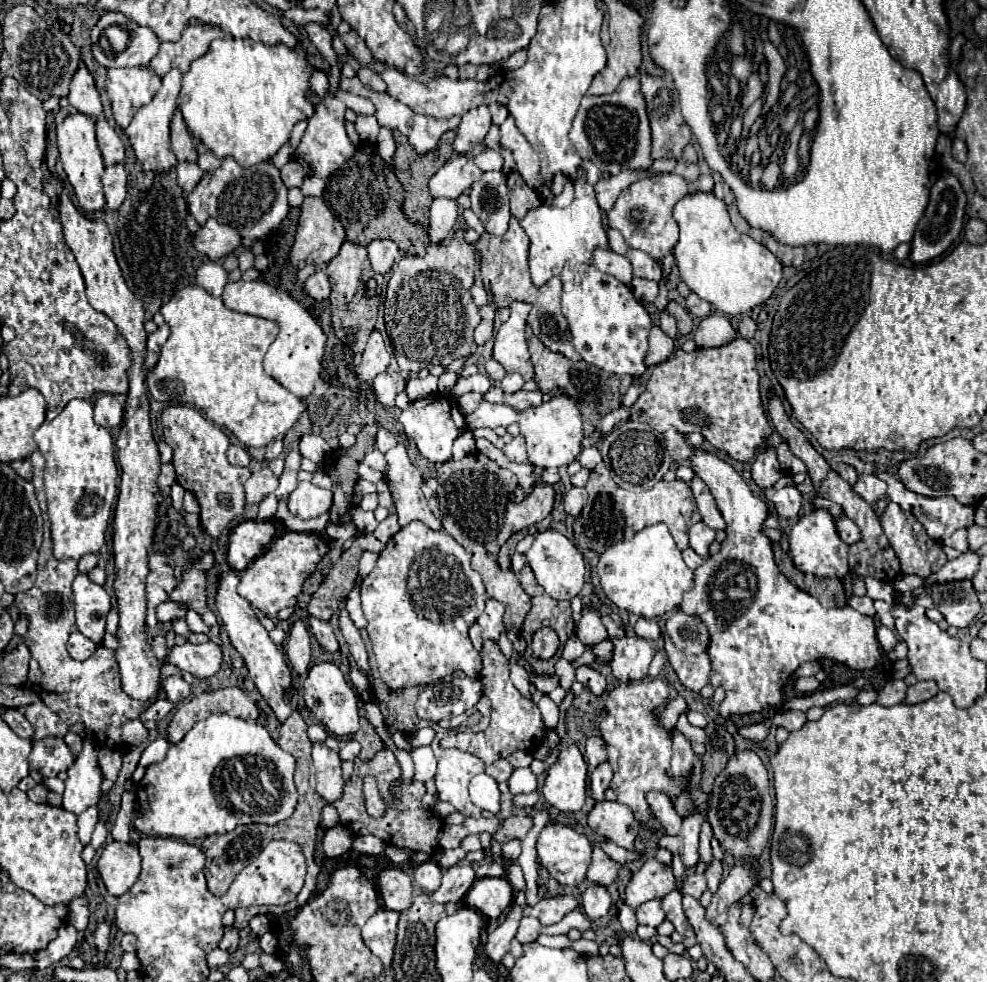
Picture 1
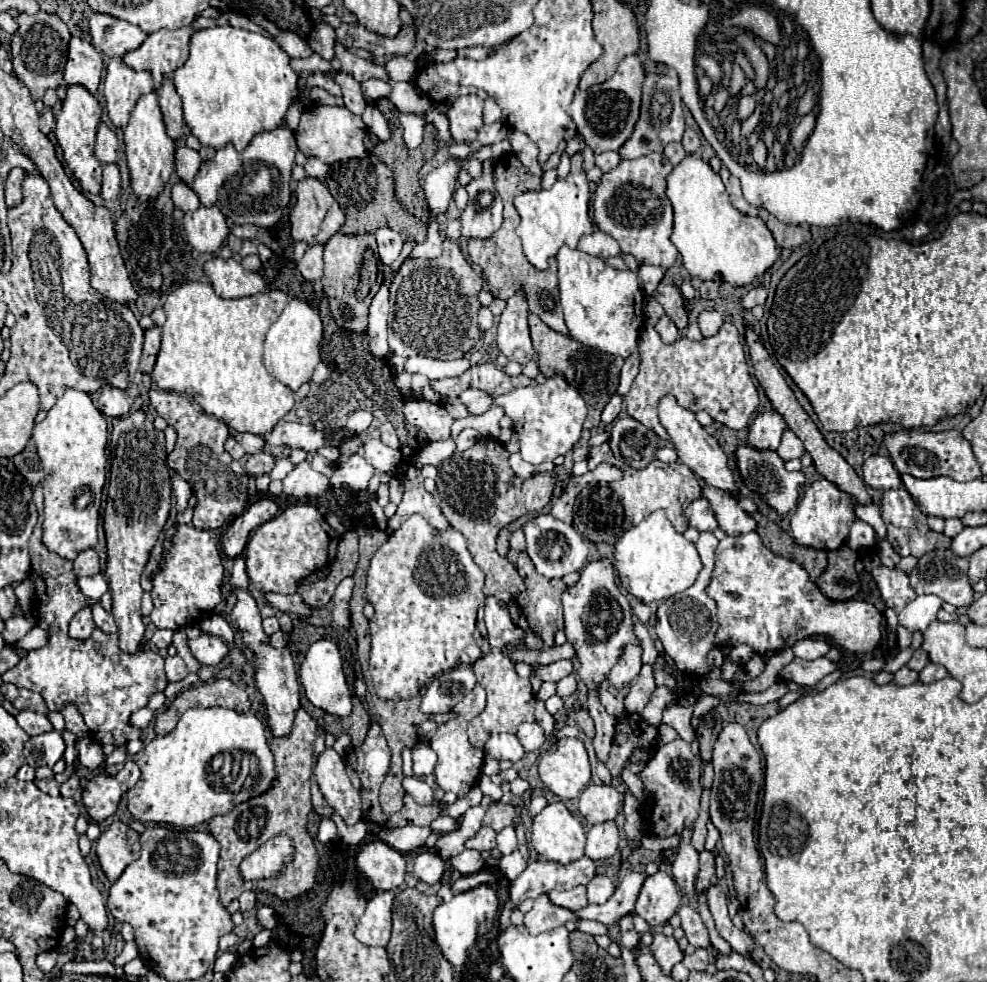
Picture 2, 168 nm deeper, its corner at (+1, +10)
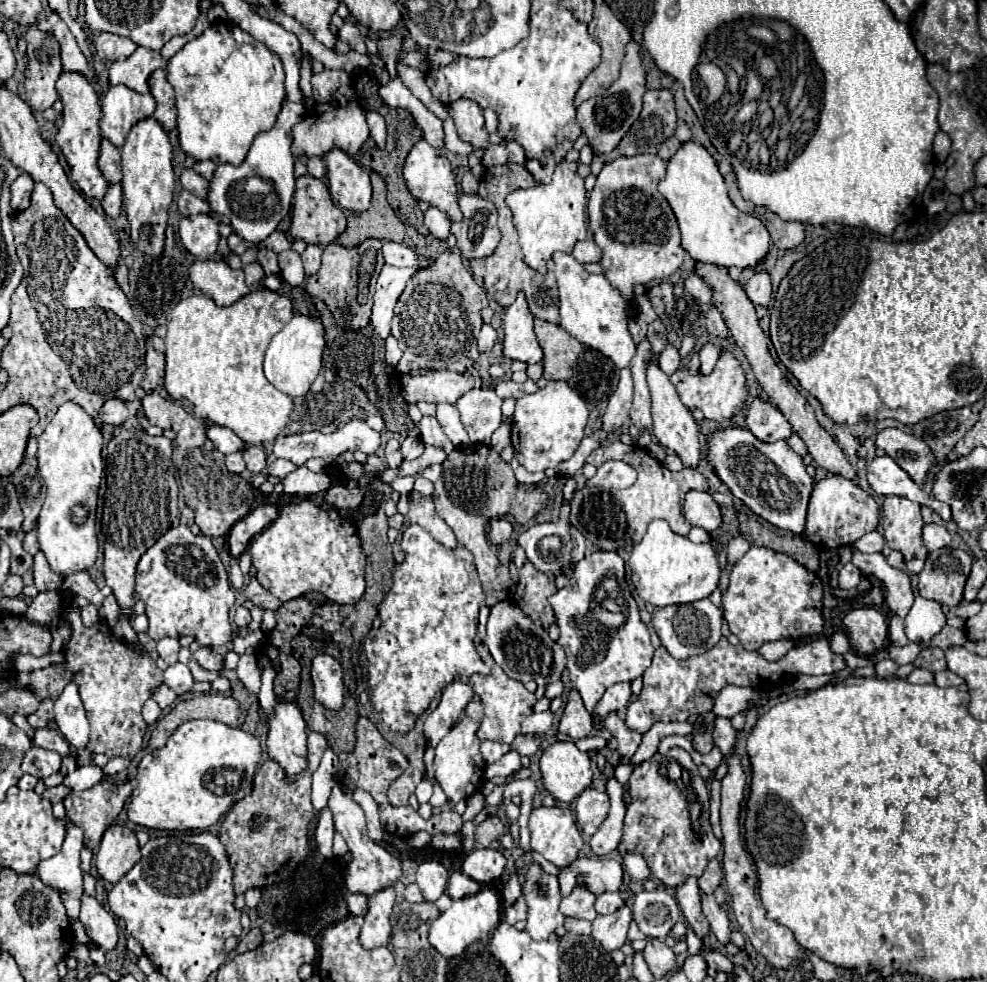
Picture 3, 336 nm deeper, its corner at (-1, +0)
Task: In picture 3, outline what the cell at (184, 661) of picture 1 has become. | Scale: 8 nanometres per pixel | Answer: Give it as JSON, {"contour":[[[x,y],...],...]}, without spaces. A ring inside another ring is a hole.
{"contour":[[[200,647],[196,653],[194,653],[194,659],[200,663],[202,669],[206,671],[214,671],[214,673],[220,673],[222,671],[222,655],[216,653],[214,649],[210,647]]]}

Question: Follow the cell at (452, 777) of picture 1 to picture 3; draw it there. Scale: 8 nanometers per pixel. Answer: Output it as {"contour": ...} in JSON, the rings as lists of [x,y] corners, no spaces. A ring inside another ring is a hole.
{"contour":[[[470,701],[466,707],[466,715],[460,723],[456,723],[452,727],[452,731],[436,745],[436,757],[434,757],[434,773],[436,779],[440,783],[440,787],[444,789],[444,793],[448,795],[448,801],[454,805],[460,799],[468,799],[470,795],[474,795],[482,783],[482,775],[484,775],[484,761],[480,755],[480,739],[476,735],[478,727],[480,727],[480,719],[484,715],[484,707],[480,701]]]}

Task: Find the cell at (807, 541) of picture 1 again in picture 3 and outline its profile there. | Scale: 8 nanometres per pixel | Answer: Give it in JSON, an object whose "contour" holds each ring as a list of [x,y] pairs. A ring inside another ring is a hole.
{"contour":[[[830,473],[828,477],[820,479],[814,485],[804,535],[818,549],[852,545],[864,533],[870,533],[878,527],[878,515],[880,515],[880,507],[870,493],[866,493],[854,479],[846,479]]]}

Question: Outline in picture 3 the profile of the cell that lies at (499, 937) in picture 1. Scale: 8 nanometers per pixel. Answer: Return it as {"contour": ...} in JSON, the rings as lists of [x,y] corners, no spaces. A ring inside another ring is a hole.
{"contour":[[[576,859],[568,869],[558,873],[562,895],[568,895],[576,883],[584,883],[594,895],[618,891],[622,885],[622,865],[614,859]]]}

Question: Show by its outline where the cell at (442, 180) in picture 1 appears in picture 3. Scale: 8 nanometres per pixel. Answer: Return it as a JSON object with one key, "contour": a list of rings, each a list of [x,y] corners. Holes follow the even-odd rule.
{"contour":[[[430,207],[424,215],[424,225],[430,231],[430,235],[438,241],[444,241],[450,235],[450,219],[436,207]]]}

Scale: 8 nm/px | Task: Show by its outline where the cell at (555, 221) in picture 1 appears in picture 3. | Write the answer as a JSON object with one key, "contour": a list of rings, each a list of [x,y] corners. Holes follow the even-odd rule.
{"contour":[[[560,161],[548,185],[534,185],[530,189],[516,189],[506,197],[506,205],[512,211],[514,227],[520,235],[520,247],[524,253],[524,263],[536,269],[538,273],[546,271],[546,263],[550,261],[554,251],[572,253],[574,243],[586,239],[586,189],[584,179],[576,173],[576,163]]]}

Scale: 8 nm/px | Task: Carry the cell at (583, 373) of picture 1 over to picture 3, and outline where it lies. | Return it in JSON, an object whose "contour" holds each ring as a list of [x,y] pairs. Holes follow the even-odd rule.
{"contour":[[[536,319],[534,329],[538,335],[538,343],[544,349],[544,359],[542,359],[544,377],[554,379],[554,381],[564,379],[584,401],[590,403],[592,413],[590,413],[590,419],[586,425],[586,435],[592,435],[594,431],[598,431],[602,427],[602,413],[604,413],[606,403],[608,403],[608,393],[610,395],[614,393],[614,389],[618,385],[620,369],[616,367],[616,371],[614,371],[614,363],[608,357],[604,357],[600,351],[594,351],[594,349],[582,345],[560,325],[552,325],[544,319]]]}

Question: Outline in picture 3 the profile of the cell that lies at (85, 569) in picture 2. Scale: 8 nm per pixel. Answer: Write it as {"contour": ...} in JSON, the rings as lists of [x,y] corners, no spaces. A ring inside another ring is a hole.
{"contour":[[[80,571],[80,573],[70,575],[70,577],[62,583],[62,589],[86,597],[92,605],[96,605],[96,609],[100,609],[100,605],[102,605],[102,601],[104,601],[104,595],[102,595],[100,589],[96,587],[96,583],[94,583],[92,577],[88,575],[88,571]]]}

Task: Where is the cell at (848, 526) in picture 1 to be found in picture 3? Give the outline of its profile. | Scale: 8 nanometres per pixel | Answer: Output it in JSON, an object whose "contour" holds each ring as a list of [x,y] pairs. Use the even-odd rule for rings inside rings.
{"contour":[[[870,531],[870,533],[866,533],[862,539],[858,539],[852,547],[858,549],[858,551],[862,551],[862,553],[882,551],[882,547],[884,547],[884,537],[882,537],[878,531]]]}

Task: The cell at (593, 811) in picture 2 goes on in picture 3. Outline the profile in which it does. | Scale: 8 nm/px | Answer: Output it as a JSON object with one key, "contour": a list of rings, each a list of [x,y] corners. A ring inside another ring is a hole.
{"contour":[[[584,789],[584,793],[578,795],[578,801],[576,801],[576,821],[578,821],[578,827],[588,835],[592,837],[598,827],[602,825],[602,821],[606,819],[608,815],[608,809],[610,809],[610,801],[608,801],[608,795],[602,793],[602,791],[596,791],[596,789]]]}

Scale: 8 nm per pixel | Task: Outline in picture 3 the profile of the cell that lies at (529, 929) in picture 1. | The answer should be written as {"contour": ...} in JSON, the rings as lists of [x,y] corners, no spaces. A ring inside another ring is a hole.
{"contour":[[[532,861],[522,881],[522,895],[528,907],[528,919],[526,919],[526,931],[532,939],[540,941],[546,939],[558,925],[564,923],[564,915],[560,913],[560,887],[556,881],[556,875],[548,875],[542,871],[542,867]]]}

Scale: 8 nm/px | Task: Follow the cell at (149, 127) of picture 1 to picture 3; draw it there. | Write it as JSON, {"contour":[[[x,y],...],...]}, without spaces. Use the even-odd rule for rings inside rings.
{"contour":[[[142,119],[132,127],[126,137],[122,153],[122,191],[124,209],[130,223],[130,241],[138,251],[150,257],[160,257],[164,249],[164,231],[168,227],[168,207],[174,199],[174,171],[172,171],[172,145],[166,131],[154,119]]]}

